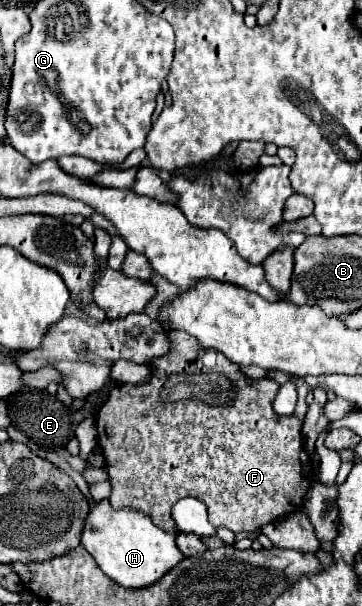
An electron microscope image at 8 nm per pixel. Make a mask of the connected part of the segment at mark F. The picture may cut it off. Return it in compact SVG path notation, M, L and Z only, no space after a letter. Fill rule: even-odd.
M168 330L168 338L170 338L170 350L168 350L168 354L158 356L150 362L150 370L152 370L150 378L144 384L118 384L118 386L114 386L112 392L108 394L106 402L102 404L100 412L98 412L98 420L96 420L98 444L104 452L106 470L108 470L108 476L112 480L112 496L110 496L112 506L116 506L116 508L132 506L136 510L144 510L144 512L152 514L152 520L162 530L168 530L168 532L176 528L174 520L170 518L170 510L180 498L186 498L186 496L198 498L206 504L208 518L210 518L210 524L214 528L226 526L232 532L254 532L256 528L260 528L268 522L274 522L276 518L284 518L292 512L298 512L302 502L304 502L304 494L308 492L310 482L312 482L312 476L310 476L312 464L310 464L310 456L306 454L304 444L302 444L302 420L296 418L294 414L292 416L278 416L272 408L272 402L280 390L280 384L270 380L270 378L266 378L266 380L262 378L258 382L248 382L246 374L240 372L240 366L236 366L234 362L228 362L228 358L224 358L224 354L200 346L200 342L196 338L192 338L190 334L184 334L180 330ZM196 374L224 374L224 378L232 378L232 394L236 394L236 398L232 400L232 406L208 406L208 402L204 404L200 394L196 394L196 390L192 390L192 382L196 382Z

